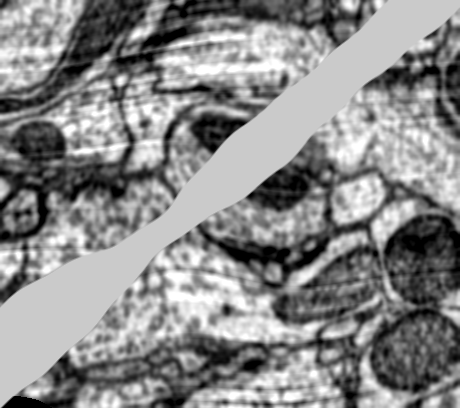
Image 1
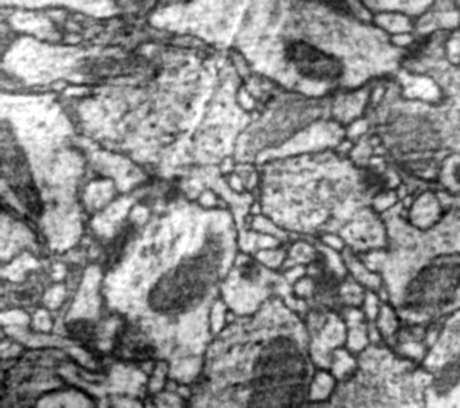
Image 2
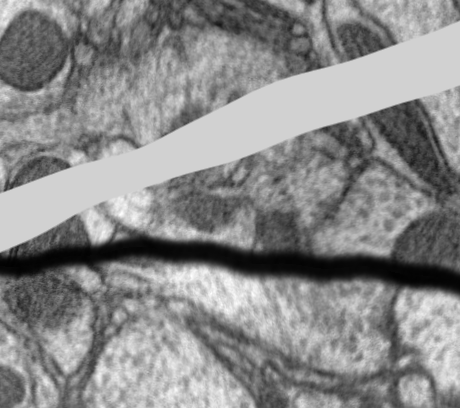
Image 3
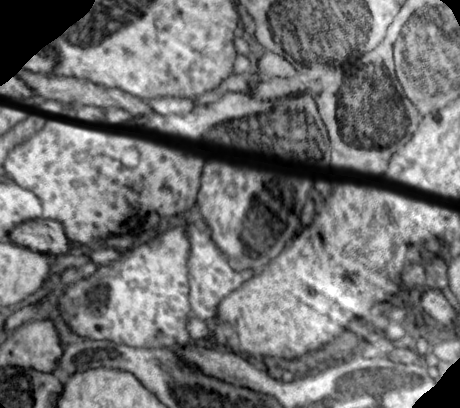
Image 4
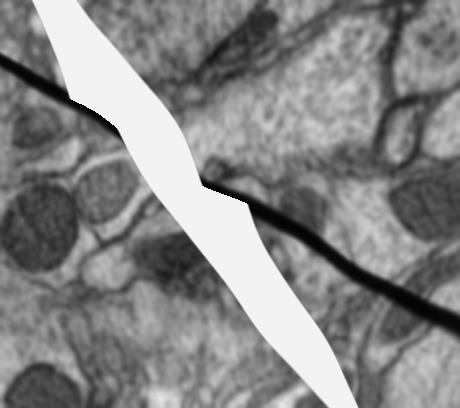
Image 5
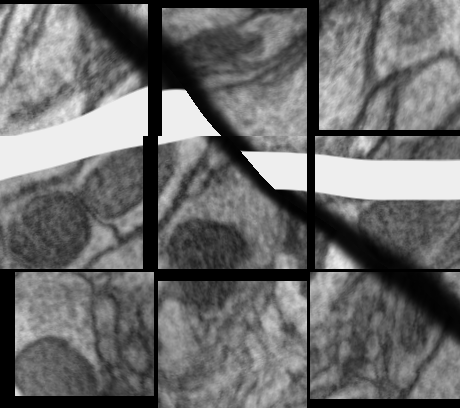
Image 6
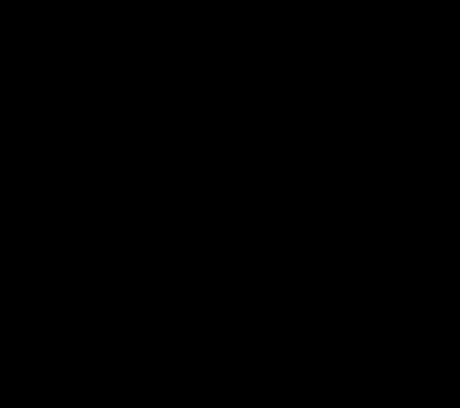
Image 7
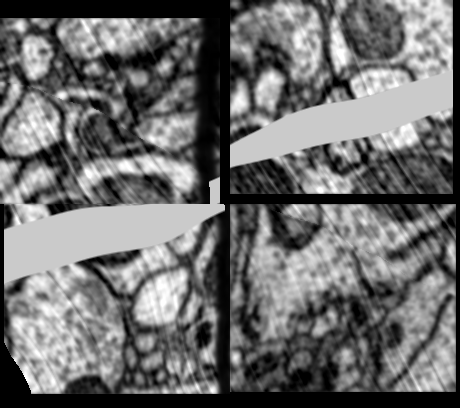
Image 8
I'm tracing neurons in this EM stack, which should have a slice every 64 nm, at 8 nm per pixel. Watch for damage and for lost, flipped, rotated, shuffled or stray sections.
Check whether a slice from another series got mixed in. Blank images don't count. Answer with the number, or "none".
2

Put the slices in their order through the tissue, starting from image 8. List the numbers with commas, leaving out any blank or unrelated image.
8, 6, 5, 3, 1, 4

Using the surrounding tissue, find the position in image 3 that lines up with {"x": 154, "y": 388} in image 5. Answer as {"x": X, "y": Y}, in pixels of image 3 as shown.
{"x": 124, "y": 30}

